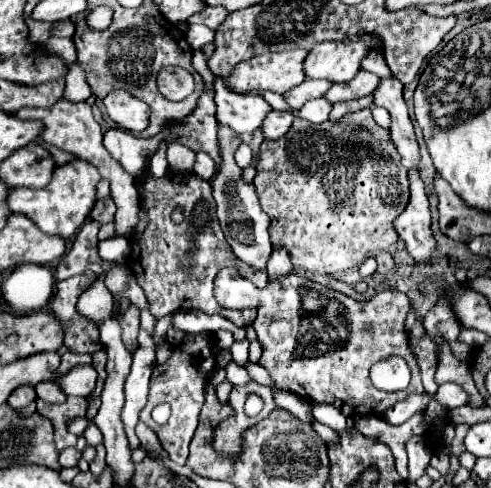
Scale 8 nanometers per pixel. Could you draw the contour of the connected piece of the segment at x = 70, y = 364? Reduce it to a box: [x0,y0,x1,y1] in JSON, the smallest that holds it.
[55,352,91,378]

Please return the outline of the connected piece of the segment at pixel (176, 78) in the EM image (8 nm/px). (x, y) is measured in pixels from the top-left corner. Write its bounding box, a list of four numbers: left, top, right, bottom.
[157,66,194,100]

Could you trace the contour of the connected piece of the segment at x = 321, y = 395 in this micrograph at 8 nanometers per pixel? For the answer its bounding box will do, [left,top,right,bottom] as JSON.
[215,266,423,416]

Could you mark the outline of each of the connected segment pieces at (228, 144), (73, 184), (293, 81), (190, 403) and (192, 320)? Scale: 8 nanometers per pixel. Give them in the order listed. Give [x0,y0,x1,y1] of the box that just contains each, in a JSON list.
[[211,126,271,270],[7,162,101,238],[225,48,307,94],[139,360,207,466],[171,310,246,341]]

